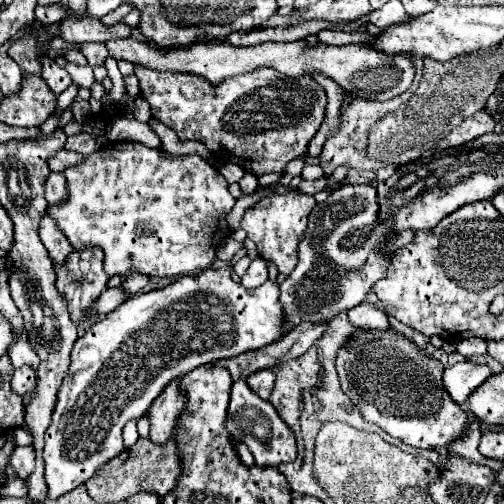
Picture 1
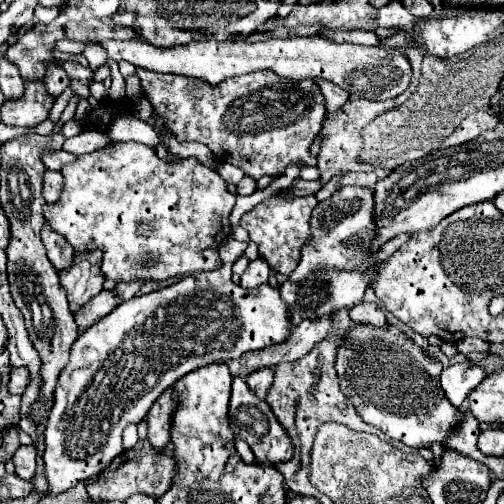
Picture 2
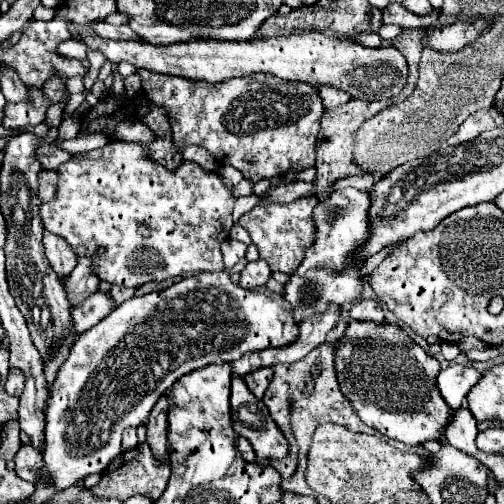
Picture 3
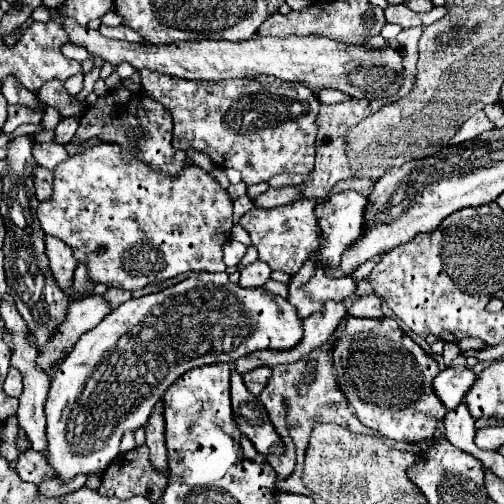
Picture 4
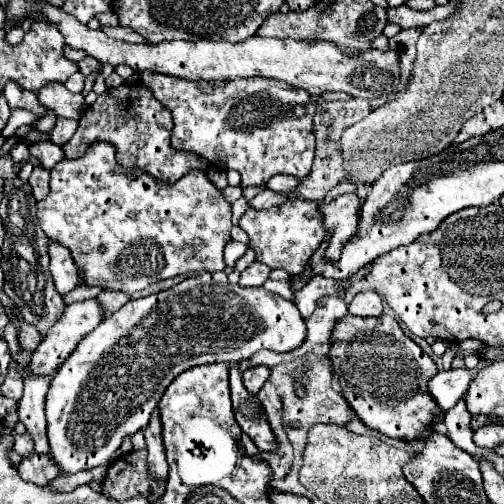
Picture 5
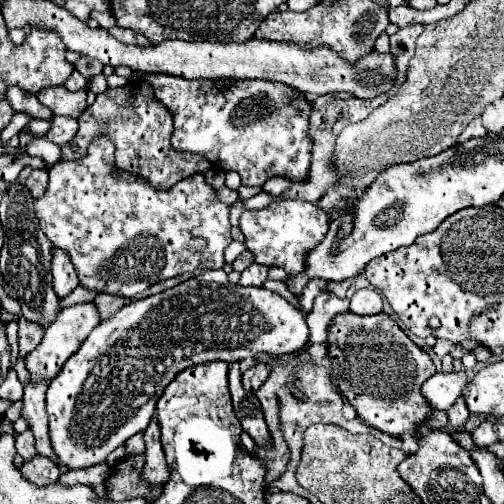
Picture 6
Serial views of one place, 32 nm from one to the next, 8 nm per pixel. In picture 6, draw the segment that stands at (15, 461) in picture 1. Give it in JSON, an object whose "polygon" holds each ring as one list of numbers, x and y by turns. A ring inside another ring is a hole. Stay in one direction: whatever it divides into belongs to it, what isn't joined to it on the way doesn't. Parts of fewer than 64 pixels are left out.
{"polygon":[[34,456,32,460,24,462,20,466,20,472,26,480,30,480,36,486,48,486,54,484,60,476,60,468,46,456]]}

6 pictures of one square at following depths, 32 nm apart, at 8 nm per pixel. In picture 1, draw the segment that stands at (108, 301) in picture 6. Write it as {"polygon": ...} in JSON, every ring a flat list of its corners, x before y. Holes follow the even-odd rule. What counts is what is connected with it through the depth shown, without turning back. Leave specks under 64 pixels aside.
{"polygon":[[130,272,128,280,122,284,122,288,124,288,126,292,130,292,130,294,136,294,136,292,140,292,140,290,148,284,148,278,150,278,150,276,144,276,142,272]]}

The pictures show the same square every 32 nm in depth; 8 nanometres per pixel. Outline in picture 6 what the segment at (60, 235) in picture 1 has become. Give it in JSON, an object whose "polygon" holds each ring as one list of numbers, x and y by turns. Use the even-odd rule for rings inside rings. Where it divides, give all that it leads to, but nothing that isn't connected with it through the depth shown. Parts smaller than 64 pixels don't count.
{"polygon":[[52,248,52,264,50,264,50,272,52,272,52,284,54,284,54,292,64,298,68,296,78,284,78,276,76,276,76,268,72,268,72,262,68,260,66,252,62,252,62,248]]}

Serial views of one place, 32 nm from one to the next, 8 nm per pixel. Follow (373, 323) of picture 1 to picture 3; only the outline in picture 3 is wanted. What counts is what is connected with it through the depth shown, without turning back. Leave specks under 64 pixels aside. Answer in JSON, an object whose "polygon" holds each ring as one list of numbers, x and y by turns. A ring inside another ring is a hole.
{"polygon":[[360,300,350,308,350,316,354,320,368,320,374,324,384,322,384,312,376,300]]}

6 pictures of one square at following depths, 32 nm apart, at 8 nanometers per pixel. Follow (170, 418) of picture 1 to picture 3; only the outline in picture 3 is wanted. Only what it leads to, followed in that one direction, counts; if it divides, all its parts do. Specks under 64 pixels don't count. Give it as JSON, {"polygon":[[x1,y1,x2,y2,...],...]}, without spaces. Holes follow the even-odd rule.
{"polygon":[[164,396,156,402,156,408,152,408,148,416,148,444,152,446,152,452,158,460,166,458,168,450,168,400]]}

